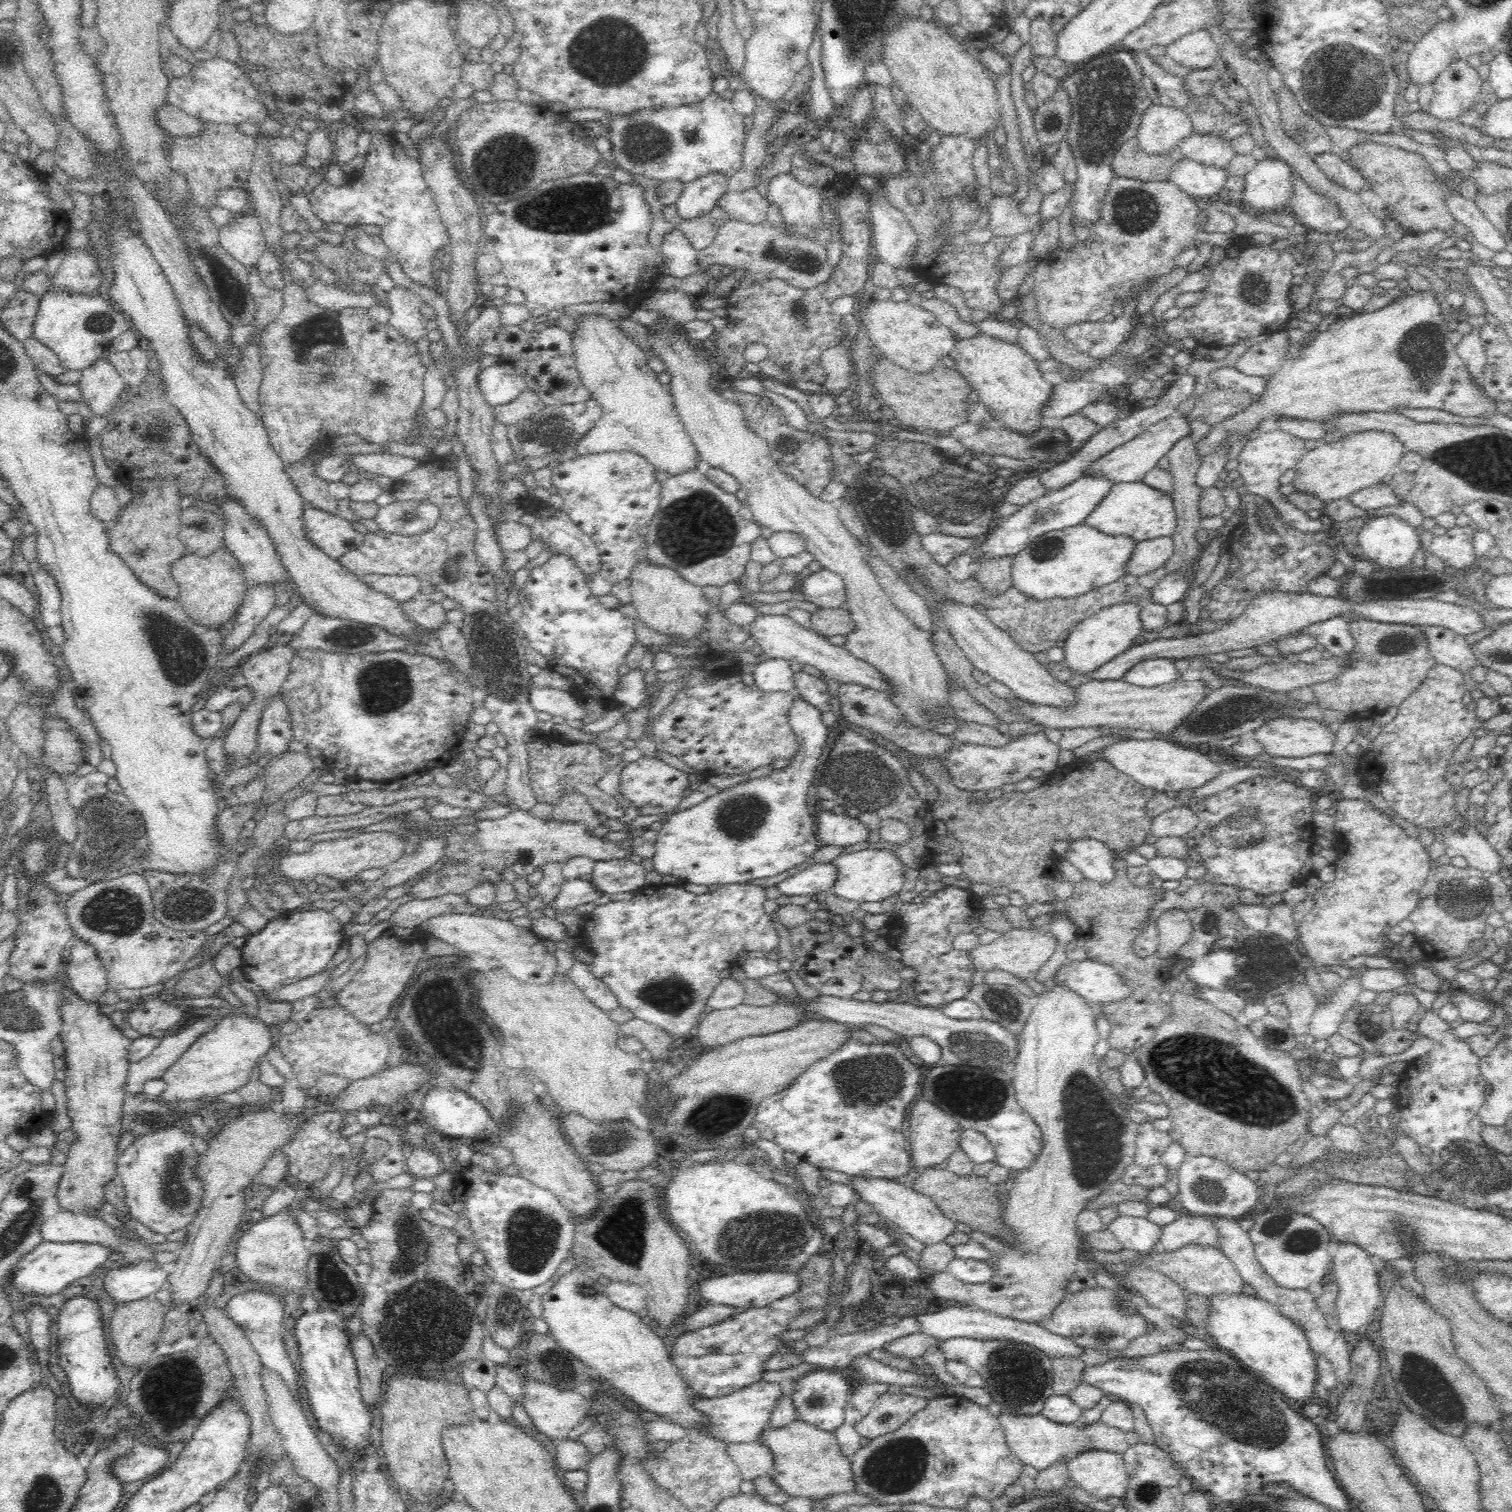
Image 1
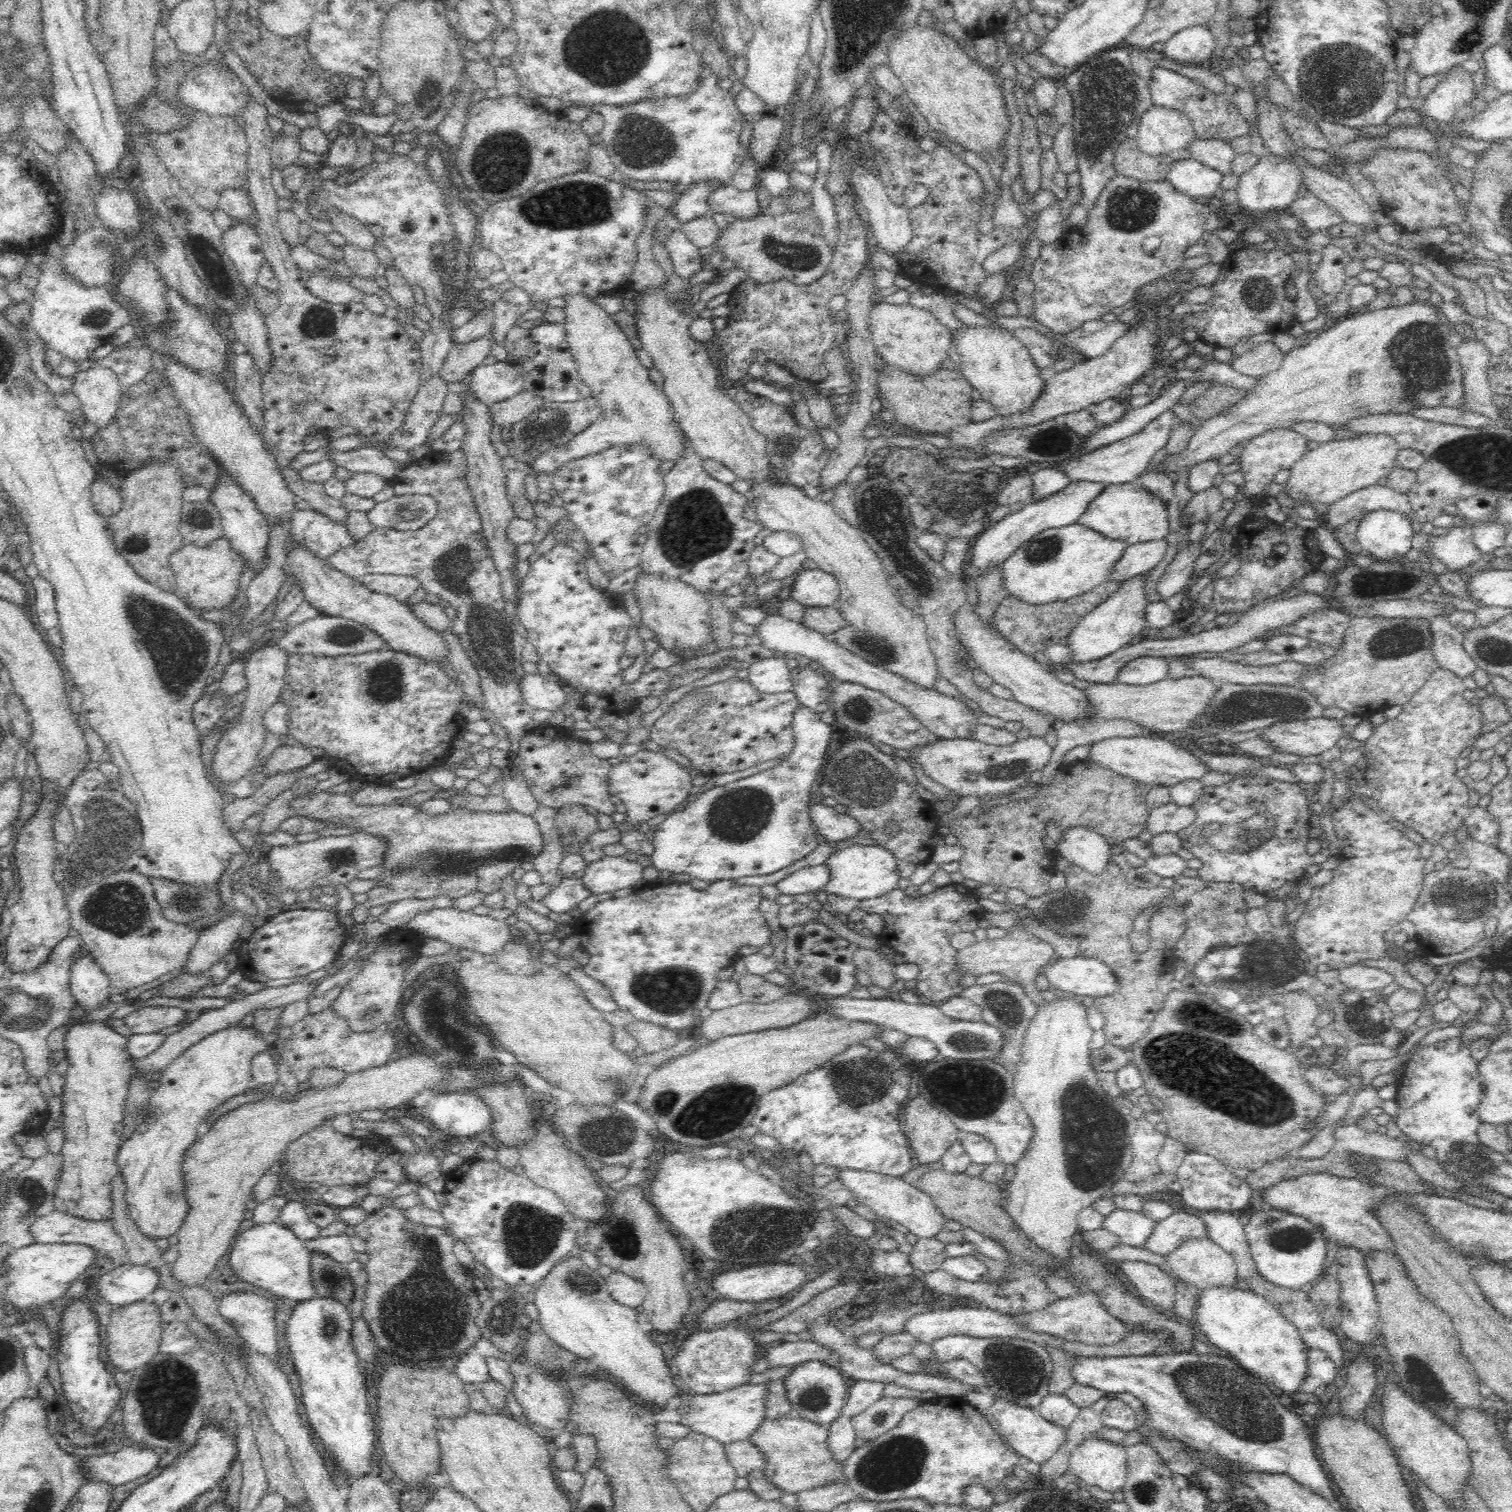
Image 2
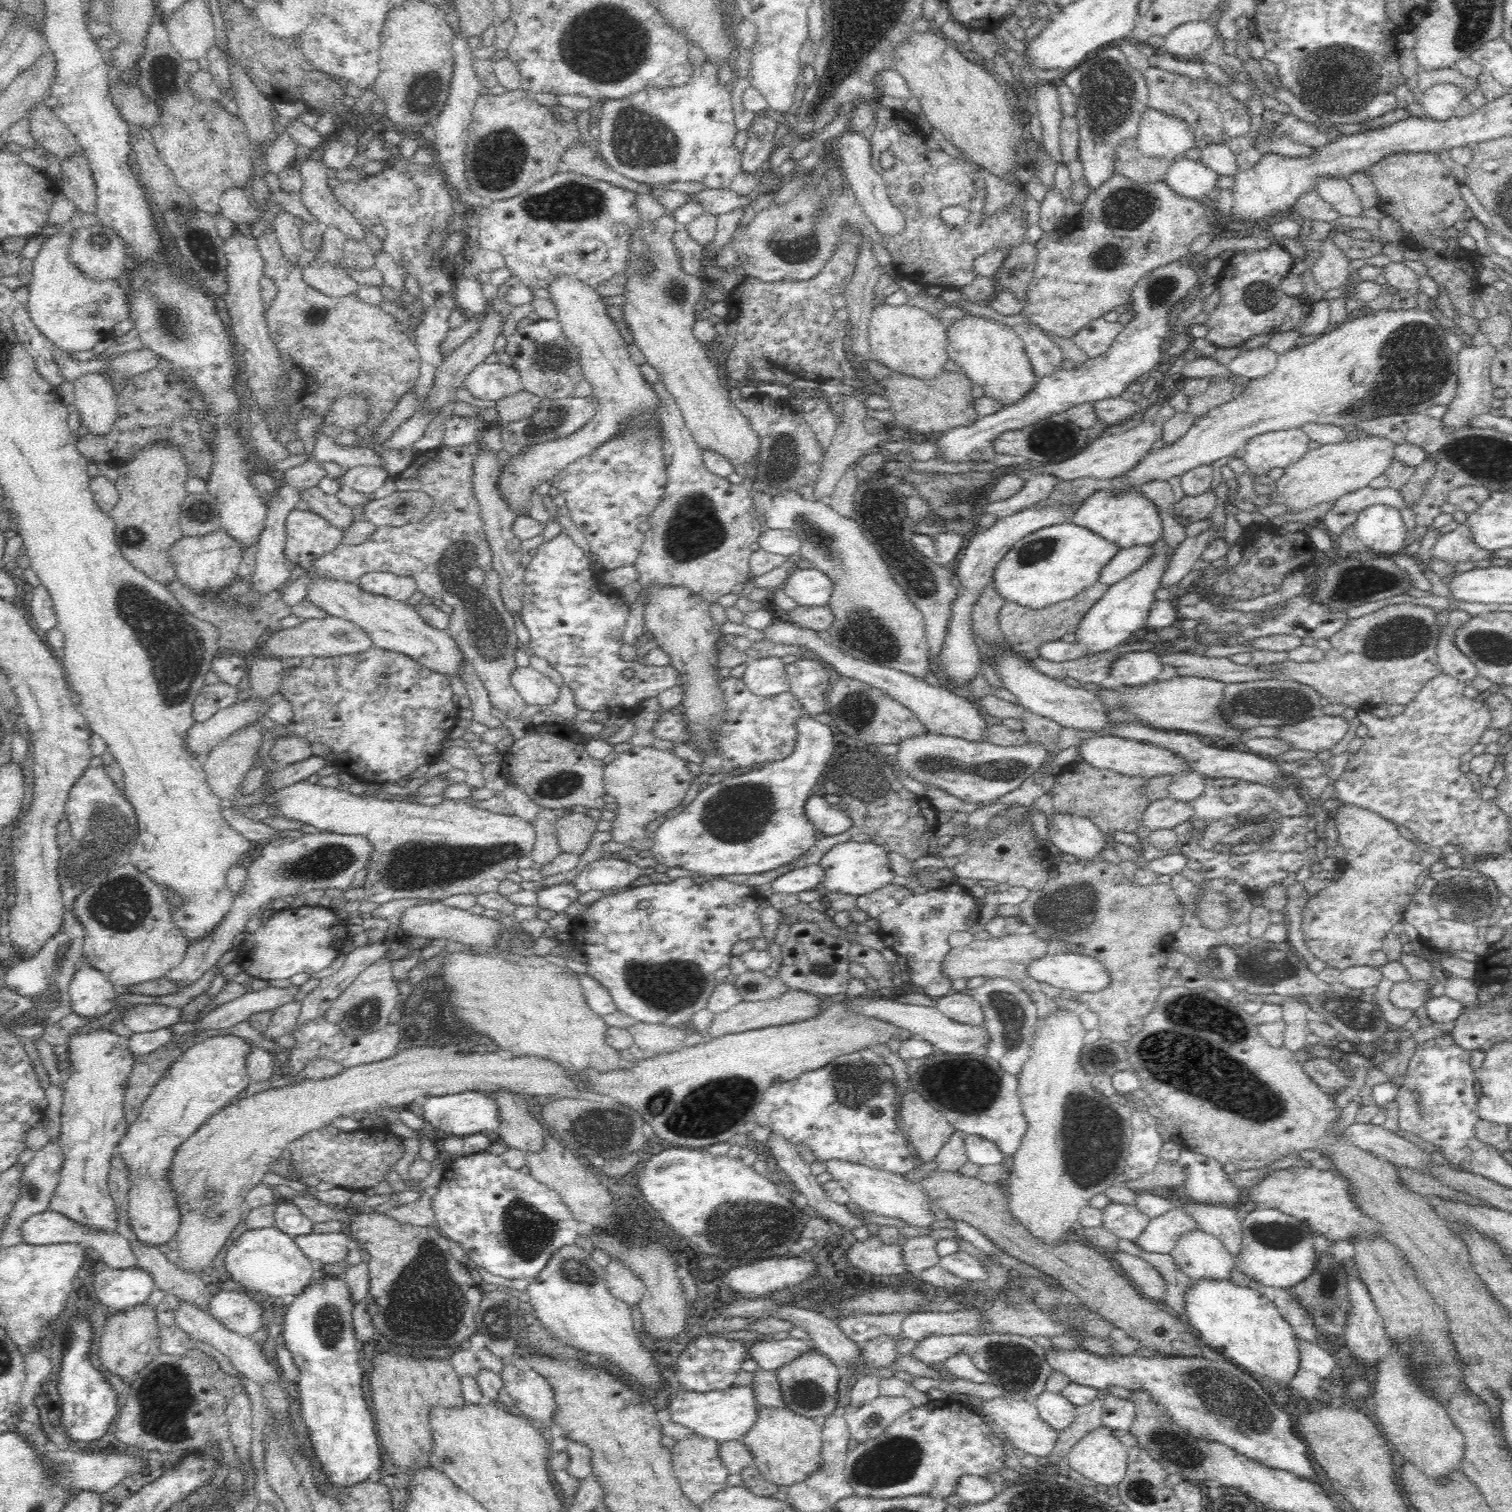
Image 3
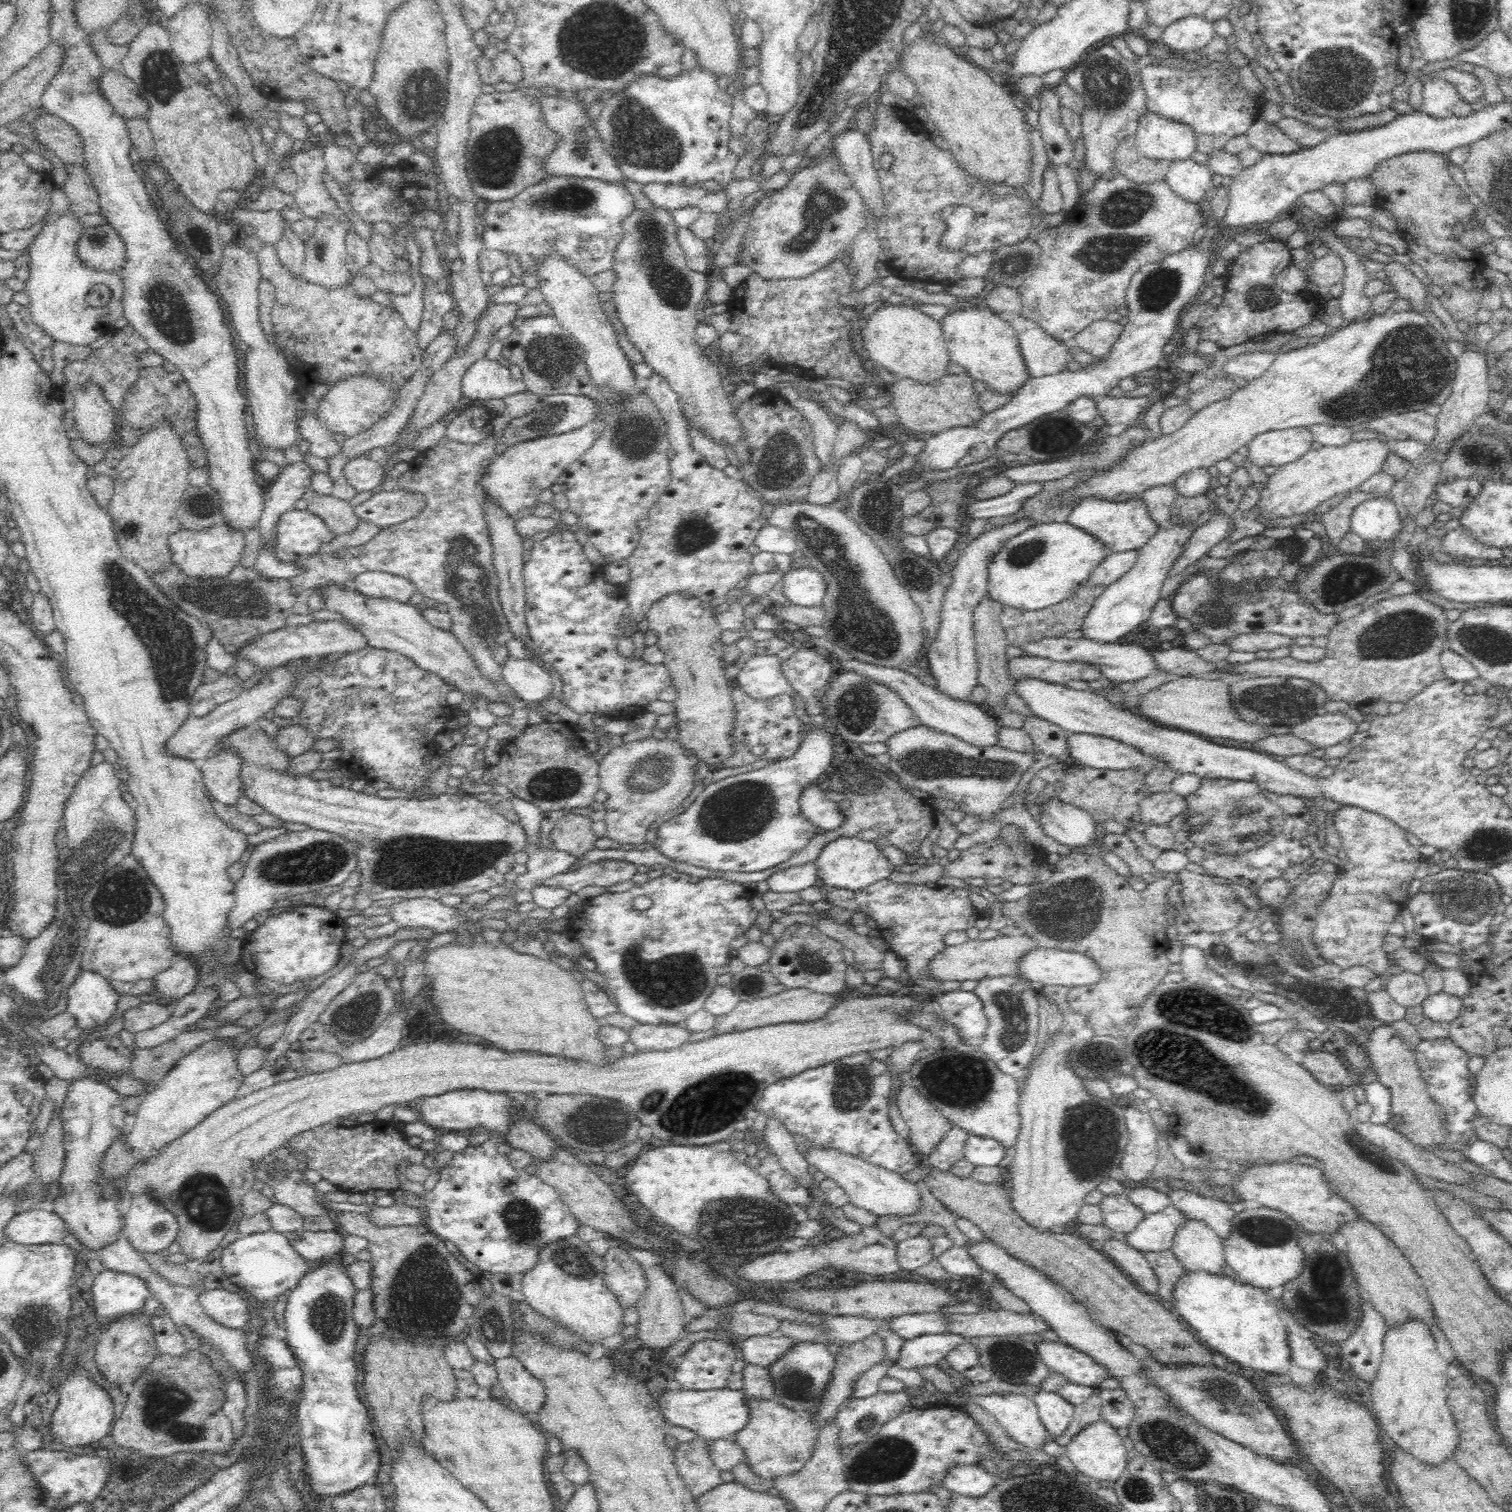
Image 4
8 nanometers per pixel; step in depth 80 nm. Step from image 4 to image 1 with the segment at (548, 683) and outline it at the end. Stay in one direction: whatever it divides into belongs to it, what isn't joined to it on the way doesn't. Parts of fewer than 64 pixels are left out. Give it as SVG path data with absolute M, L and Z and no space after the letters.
M532 686L529 701L537 712L548 712L552 716L561 716L566 722L582 721L587 716L582 701L578 700L572 692Z

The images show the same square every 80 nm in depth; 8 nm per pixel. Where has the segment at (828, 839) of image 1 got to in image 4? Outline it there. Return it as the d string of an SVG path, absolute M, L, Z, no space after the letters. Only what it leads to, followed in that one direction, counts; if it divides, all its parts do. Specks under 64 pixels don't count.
M811 784L800 797L802 814L814 825L818 832L839 829L846 820L838 803L826 798L825 791Z

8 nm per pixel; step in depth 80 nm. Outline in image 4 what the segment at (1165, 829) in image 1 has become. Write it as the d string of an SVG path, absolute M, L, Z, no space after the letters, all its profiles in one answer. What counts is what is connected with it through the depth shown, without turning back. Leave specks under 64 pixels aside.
M1172 791L1160 794L1146 794L1140 803L1141 822L1151 826L1166 826L1186 812L1191 812L1188 803Z

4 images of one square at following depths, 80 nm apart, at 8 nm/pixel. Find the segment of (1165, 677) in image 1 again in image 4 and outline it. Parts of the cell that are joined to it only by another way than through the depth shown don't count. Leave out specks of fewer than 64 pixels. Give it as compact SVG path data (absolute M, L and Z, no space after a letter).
M1068 637L1045 638L1043 641L1027 644L1023 648L1030 656L1052 659L1056 662L1086 662L1097 664L1103 676L1112 680L1115 684L1122 682L1138 682L1143 678L1154 674L1157 671L1157 664L1153 657L1152 649L1135 644L1121 644L1120 642L1111 645L1096 643L1084 637L1069 639Z

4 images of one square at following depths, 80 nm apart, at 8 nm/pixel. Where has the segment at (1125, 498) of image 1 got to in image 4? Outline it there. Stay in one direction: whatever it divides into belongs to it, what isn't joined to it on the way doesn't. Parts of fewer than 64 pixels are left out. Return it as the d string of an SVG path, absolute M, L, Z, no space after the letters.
M1087 497L1086 499L1082 499L1080 504L1070 513L1068 523L1096 537L1112 553L1140 550L1162 528L1162 526L1158 525L1152 519L1150 509L1146 507L1146 504L1144 504L1141 498L1116 502L1102 499L1102 497Z

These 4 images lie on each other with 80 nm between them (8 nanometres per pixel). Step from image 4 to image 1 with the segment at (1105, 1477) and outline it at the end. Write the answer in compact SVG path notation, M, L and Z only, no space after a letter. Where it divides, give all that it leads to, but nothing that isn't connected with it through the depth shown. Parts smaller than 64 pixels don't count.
M1090 1450L1067 1464L1076 1487L1096 1500L1122 1498L1129 1484L1123 1456L1104 1450Z

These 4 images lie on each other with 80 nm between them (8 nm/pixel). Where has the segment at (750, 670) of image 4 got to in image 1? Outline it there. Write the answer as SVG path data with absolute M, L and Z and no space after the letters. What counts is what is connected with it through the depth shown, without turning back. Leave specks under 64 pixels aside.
M776 659L758 663L753 670L755 685L762 692L794 693L794 671L790 666L790 662Z

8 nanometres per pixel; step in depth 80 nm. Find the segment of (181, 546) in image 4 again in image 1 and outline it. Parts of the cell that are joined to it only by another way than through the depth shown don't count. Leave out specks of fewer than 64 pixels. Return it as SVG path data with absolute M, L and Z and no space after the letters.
M220 548L207 557L186 553L172 566L172 576L180 588L178 602L194 623L222 631L244 604L247 586L236 558L226 548Z

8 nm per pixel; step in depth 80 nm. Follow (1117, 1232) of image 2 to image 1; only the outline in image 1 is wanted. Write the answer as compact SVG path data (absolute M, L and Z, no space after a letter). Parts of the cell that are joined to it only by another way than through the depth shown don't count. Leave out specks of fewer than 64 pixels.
M1118 1215L1108 1231L1118 1240L1123 1249L1146 1255L1153 1252L1162 1238L1162 1227L1147 1218L1132 1218Z

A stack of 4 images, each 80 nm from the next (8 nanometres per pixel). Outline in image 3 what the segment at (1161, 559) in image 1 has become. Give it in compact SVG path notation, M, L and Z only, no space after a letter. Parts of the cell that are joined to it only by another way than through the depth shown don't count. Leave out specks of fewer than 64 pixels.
M1154 544L1139 545L1124 548L1108 562L1100 573L1099 581L1102 584L1116 584L1144 566L1150 559L1155 557Z

